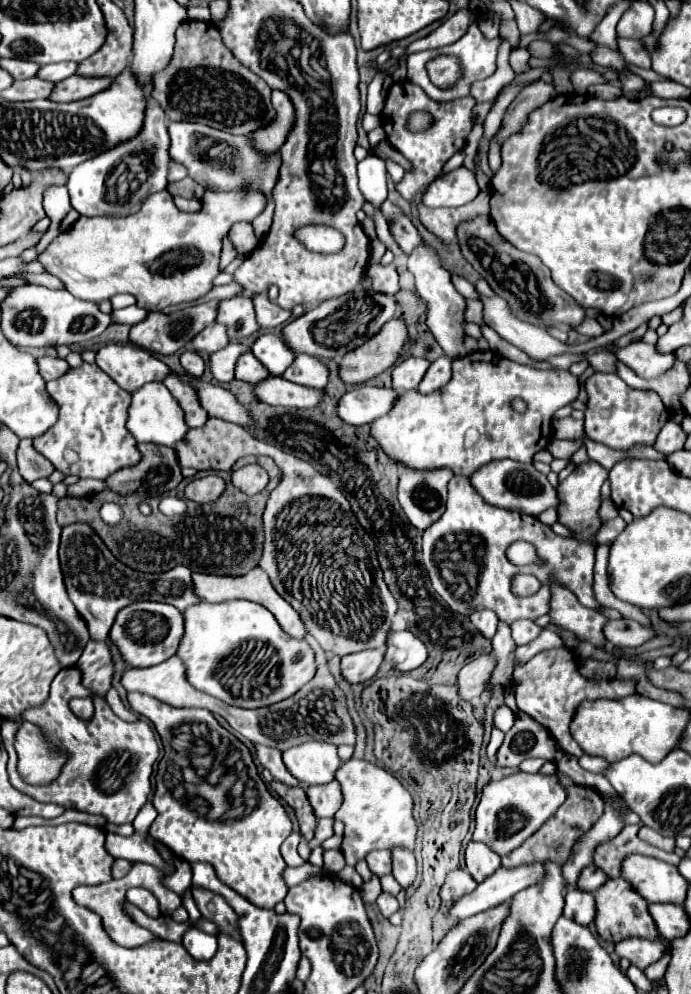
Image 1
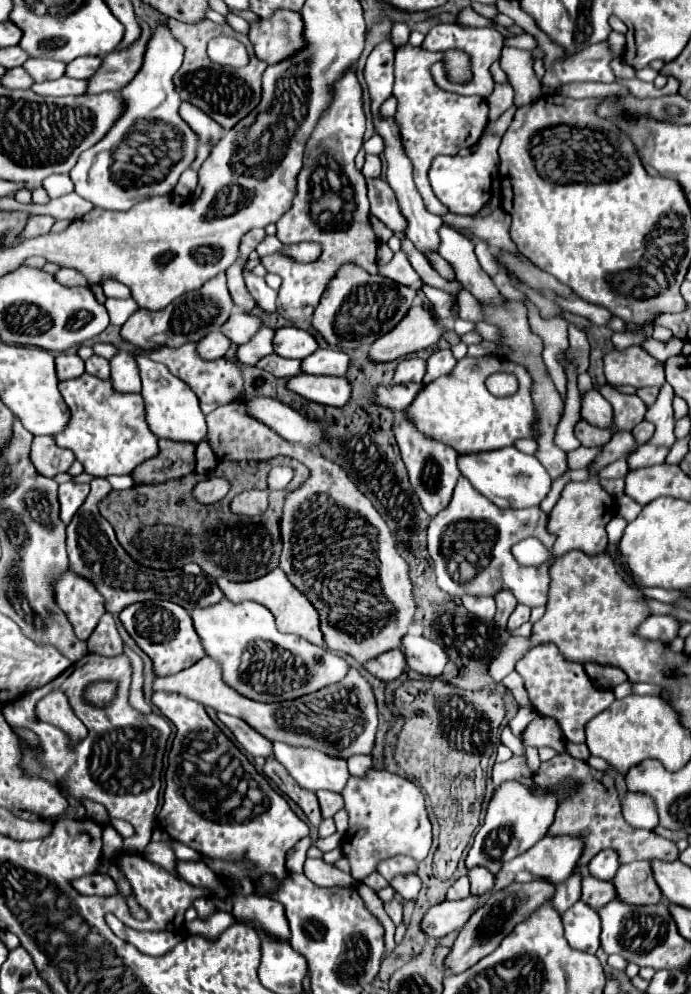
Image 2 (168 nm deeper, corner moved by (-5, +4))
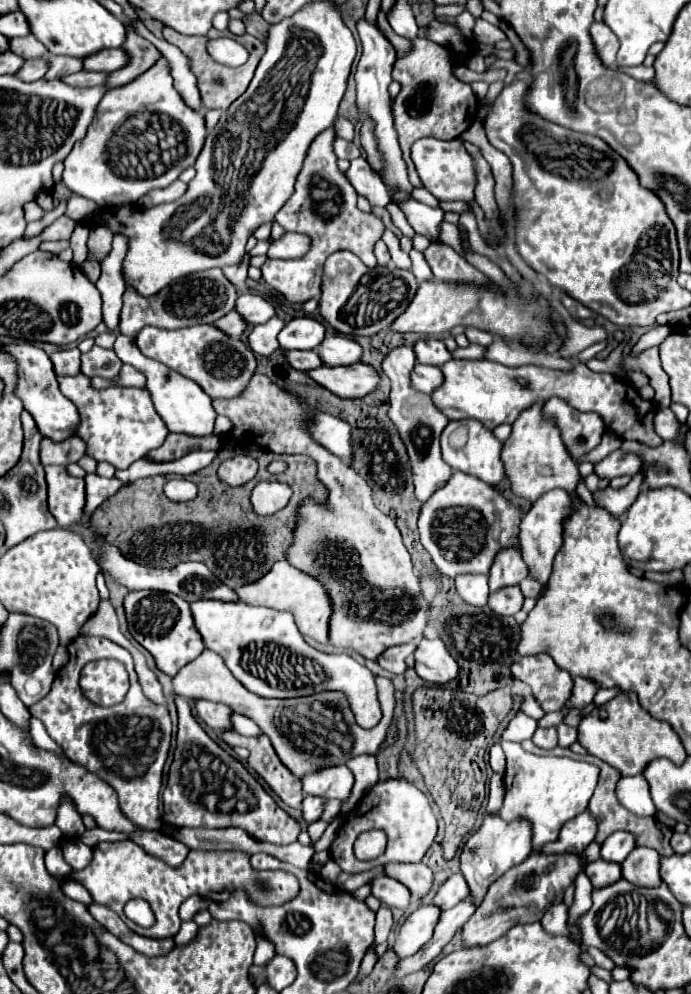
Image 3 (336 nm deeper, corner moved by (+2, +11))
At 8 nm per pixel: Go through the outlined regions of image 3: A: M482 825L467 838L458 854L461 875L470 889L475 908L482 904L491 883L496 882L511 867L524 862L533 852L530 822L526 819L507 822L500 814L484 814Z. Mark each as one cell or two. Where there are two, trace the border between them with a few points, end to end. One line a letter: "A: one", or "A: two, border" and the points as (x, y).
A: one

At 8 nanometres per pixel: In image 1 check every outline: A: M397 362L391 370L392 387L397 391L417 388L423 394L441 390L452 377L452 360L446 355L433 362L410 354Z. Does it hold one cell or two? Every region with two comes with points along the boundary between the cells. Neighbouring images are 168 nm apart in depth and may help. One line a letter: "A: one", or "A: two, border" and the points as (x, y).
A: two, border (430, 363), (423, 375), (417, 387)

